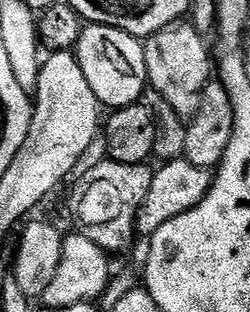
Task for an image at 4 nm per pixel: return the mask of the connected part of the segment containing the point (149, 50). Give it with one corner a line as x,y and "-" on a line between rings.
177,22
143,41
147,83
177,112
184,122
198,114
202,94
214,76
214,56
208,53
205,37
188,22

